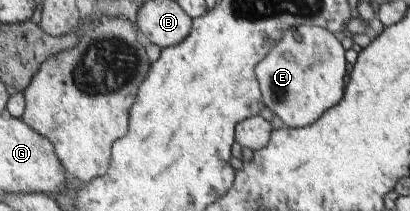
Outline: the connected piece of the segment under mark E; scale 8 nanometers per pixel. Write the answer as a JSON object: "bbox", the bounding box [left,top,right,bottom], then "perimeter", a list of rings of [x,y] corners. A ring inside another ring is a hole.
{"bbox":[256,25,351,127],"perimeter":[[[299,25],[288,30],[282,40],[273,45],[272,52],[257,65],[256,75],[271,112],[287,127],[306,127],[344,100],[345,78],[351,67],[347,66],[340,36],[318,26]]]}

